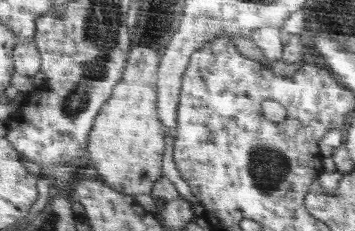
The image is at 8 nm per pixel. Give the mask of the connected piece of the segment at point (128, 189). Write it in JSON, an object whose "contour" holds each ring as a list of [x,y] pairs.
{"contour":[[[138,47],[129,55],[127,71],[113,99],[102,109],[89,150],[100,176],[114,189],[128,195],[151,194],[162,179],[162,153],[166,151],[162,121],[158,115],[158,69],[160,55],[150,47]]]}

